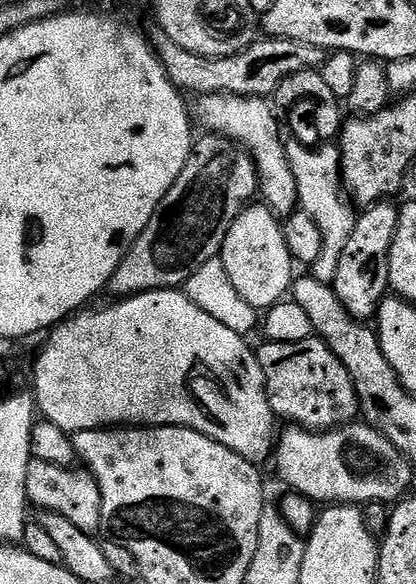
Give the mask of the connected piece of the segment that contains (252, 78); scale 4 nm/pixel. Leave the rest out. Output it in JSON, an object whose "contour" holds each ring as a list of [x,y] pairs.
{"contour":[[[158,26],[152,27],[149,39],[156,58],[162,62],[163,68],[169,74],[169,82],[173,82],[173,86],[179,89],[180,93],[188,94],[187,92],[191,92],[192,97],[204,96],[205,94],[233,94],[234,96],[271,98],[274,97],[277,86],[281,86],[281,82],[285,82],[285,78],[289,78],[289,74],[301,74],[301,70],[309,70],[310,68],[322,69],[325,59],[324,49],[309,46],[305,42],[297,42],[296,40],[259,38],[241,54],[217,58],[216,56],[193,54],[193,50],[185,50],[182,46],[177,46],[177,42],[173,42],[173,38],[169,38],[169,34],[165,34],[165,30],[161,30]]]}

